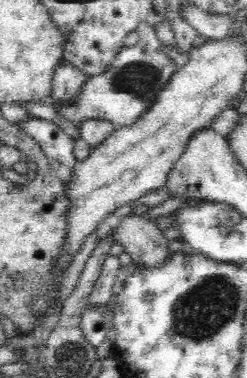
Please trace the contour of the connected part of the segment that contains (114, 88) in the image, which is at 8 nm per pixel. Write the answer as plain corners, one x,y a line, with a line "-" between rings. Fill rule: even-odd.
144,21
138,23
136,32
138,32
138,43
132,47
123,46
120,53
115,57
113,65
109,67
107,72
89,77
89,81
86,81
84,89
82,89
82,95
79,97
80,101
74,102
67,106
56,106
57,111
75,127
80,127
84,119
108,119
113,123
114,129
120,129
121,127
130,127
137,123
142,114
145,114
146,110
154,105
154,102
158,101
158,95
164,91
172,79
173,73
179,68
179,66
170,57
167,57
162,51
162,44
154,28

